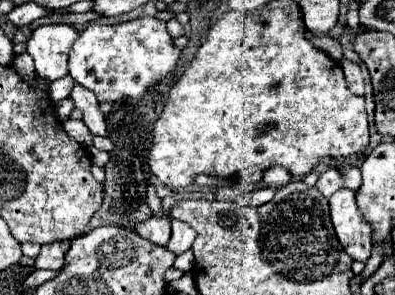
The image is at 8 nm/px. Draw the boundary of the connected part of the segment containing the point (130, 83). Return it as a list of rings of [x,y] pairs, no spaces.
[[[140,16],[120,24],[92,22],[80,32],[70,50],[70,76],[96,94],[96,100],[118,102],[142,98],[142,94],[170,74],[180,60],[180,48],[174,44],[166,22],[156,16]]]

